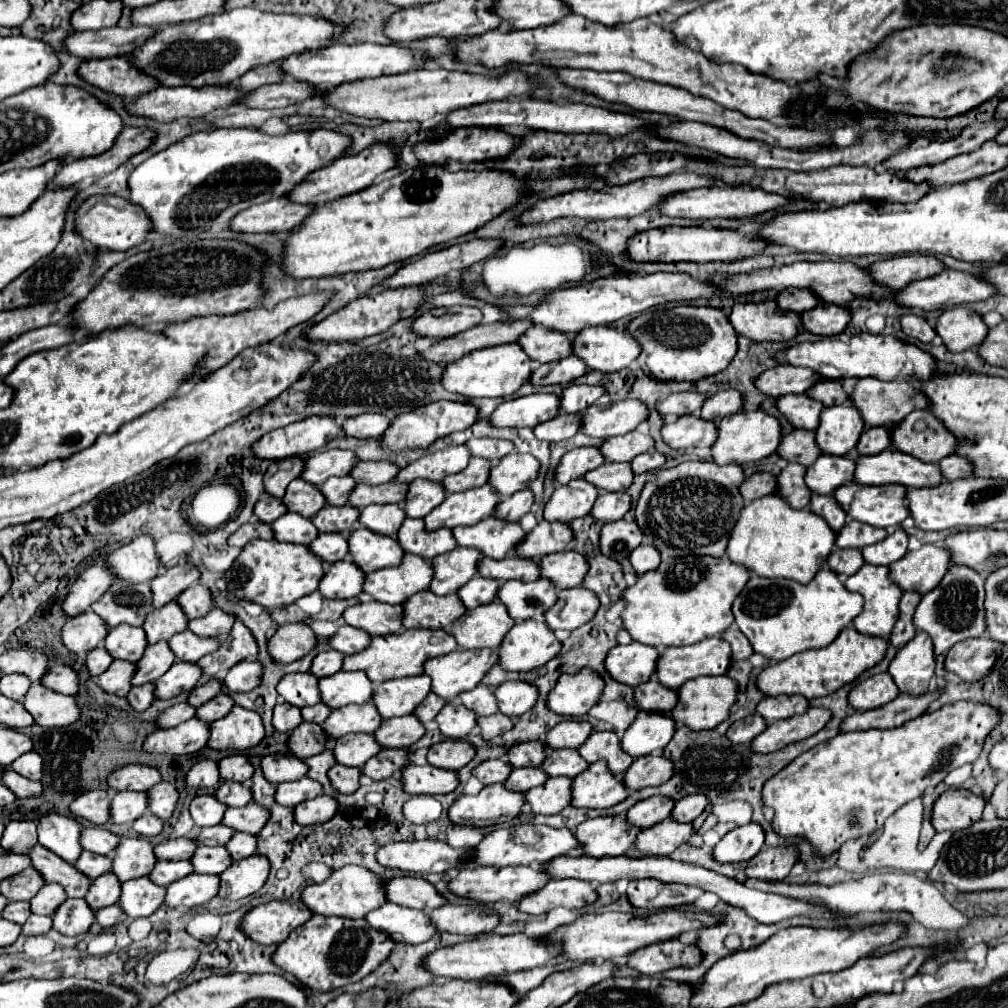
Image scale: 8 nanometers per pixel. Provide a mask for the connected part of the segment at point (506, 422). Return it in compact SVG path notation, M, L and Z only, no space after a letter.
M534 393L502 403L492 413L492 425L496 427L536 427L554 419L560 413L560 395Z

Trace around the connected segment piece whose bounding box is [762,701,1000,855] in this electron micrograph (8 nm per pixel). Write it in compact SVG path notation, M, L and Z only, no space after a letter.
M958 701L944 705L938 711L926 711L896 729L838 733L834 739L824 741L798 755L778 773L778 777L766 781L762 789L762 801L766 807L774 809L772 827L782 837L806 837L824 855L834 853L844 841L860 835L870 835L880 829L888 815L892 815L900 805L922 797L926 789L934 789L952 769L974 763L984 747L986 737L998 723L1000 711L996 707L974 701Z

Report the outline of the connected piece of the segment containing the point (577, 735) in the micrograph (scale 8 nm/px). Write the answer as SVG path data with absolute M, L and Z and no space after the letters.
M562 721L558 723L546 737L548 749L562 749L562 747L574 747L578 749L590 735L594 727L588 721Z

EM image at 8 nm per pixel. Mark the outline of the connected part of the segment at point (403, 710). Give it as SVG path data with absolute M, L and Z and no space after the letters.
M428 675L402 677L384 681L374 689L372 703L384 719L402 717L412 713L432 691L432 681Z

